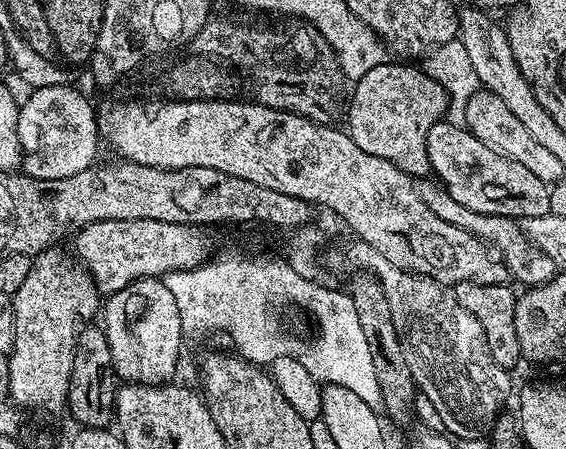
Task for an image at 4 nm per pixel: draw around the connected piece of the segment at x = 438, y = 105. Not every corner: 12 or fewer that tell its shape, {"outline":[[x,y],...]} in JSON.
{"outline":[[384,62],[350,91],[346,129],[369,156],[431,174],[447,90]]}

